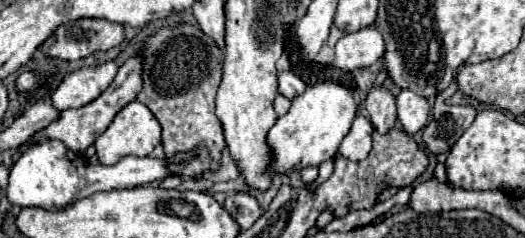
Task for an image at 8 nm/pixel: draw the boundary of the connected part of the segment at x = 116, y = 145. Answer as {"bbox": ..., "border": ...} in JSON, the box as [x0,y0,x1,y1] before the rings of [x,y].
{"bbox":[95,101,161,165],"border":[[[131,101],[115,115],[115,119],[107,127],[107,131],[101,133],[95,139],[95,149],[97,149],[97,157],[103,165],[115,165],[119,159],[123,159],[127,155],[147,157],[159,143],[161,143],[161,125],[159,125],[159,121],[155,119],[155,115],[143,103]]]}

